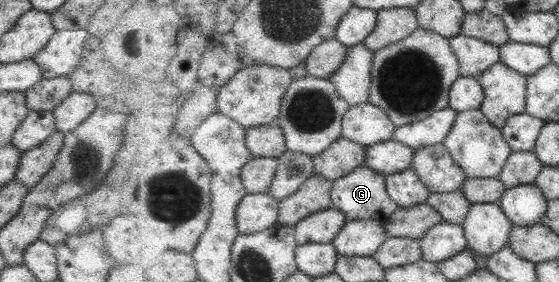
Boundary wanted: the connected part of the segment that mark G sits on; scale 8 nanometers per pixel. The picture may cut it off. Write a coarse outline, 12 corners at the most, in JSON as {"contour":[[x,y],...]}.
{"contour":[[366,165],[334,182],[333,208],[384,225],[400,209]]}

